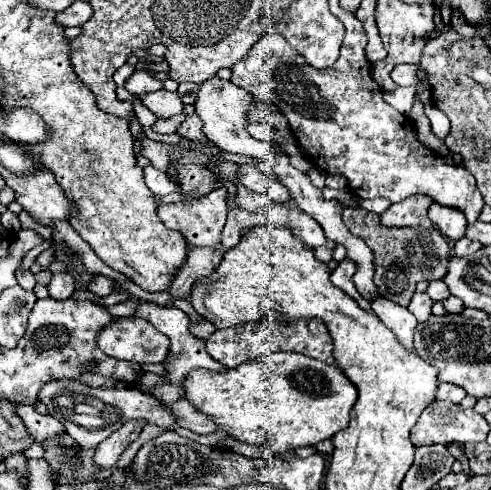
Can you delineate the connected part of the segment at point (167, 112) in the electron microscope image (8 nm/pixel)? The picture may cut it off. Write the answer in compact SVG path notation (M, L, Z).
M166 89L156 91L156 93L146 93L146 95L134 95L134 97L142 105L146 105L156 117L174 117L182 113L182 107L184 107L178 93L170 93Z

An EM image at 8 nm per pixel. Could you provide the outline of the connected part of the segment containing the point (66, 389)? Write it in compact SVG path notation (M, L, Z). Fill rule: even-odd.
M56 379L56 381L48 381L40 393L38 399L48 407L48 413L52 417L56 417L66 433L78 441L78 445L82 447L96 447L100 445L100 441L104 441L106 437L110 437L122 423L130 421L130 419L144 419L146 423L154 423L160 425L164 429L174 429L176 425L172 425L172 417L168 417L168 409L164 409L164 405L160 401L156 401L152 395L142 393L140 389L104 389L104 387L88 387L80 381L74 379ZM76 415L86 415L86 417L76 417ZM80 421L86 421L84 425L80 425Z

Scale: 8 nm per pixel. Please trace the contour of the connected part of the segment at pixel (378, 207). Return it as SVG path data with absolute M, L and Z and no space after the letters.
M366 199L360 203L364 209L368 211L374 211L374 213L384 213L388 207L390 207L390 201L384 201L384 199Z

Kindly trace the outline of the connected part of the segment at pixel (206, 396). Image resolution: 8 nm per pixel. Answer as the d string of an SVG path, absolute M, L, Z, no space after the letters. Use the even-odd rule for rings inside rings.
M272 353L238 365L236 369L224 371L194 369L184 377L180 389L182 397L188 399L200 413L208 415L218 425L218 429L226 431L238 441L264 445L276 453L294 451L298 447L316 445L324 439L330 439L334 433L348 427L350 409L356 403L356 387L352 381L348 381L348 377L344 377L340 367L328 365L324 361L312 361L300 353Z

